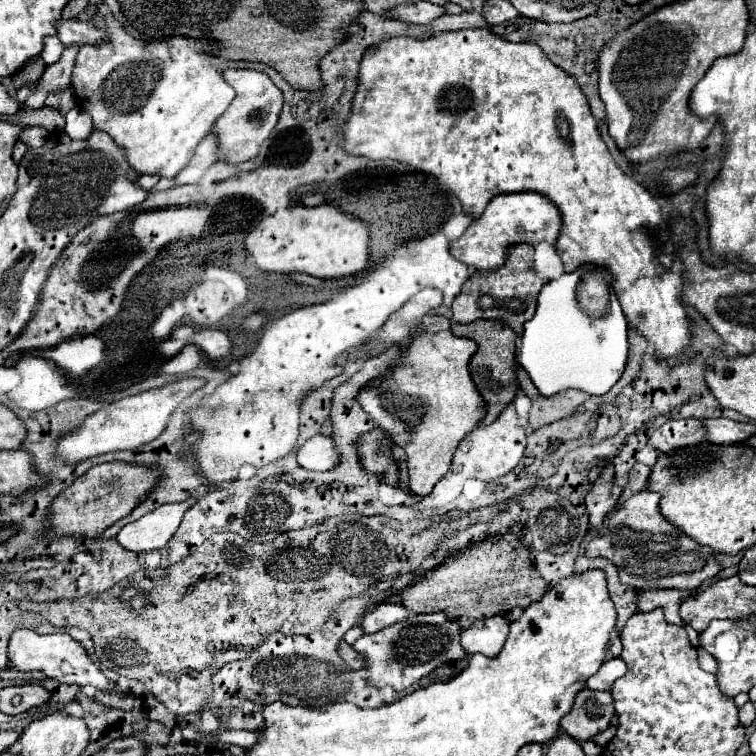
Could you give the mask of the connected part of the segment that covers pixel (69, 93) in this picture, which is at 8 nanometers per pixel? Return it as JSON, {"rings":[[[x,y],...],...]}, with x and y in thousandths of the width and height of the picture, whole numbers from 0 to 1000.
{"rings":[[[87,118],[79,123],[79,149],[87,152],[87,147],[93,147],[95,142],[101,142],[101,128],[98,128],[98,120],[95,118]]]}

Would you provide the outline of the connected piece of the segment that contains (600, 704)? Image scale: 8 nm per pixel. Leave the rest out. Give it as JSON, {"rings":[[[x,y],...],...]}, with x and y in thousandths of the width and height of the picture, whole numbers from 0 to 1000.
{"rings":[[[770,911],[757,933],[757,940],[741,954],[743,967],[749,967],[765,983],[783,978],[788,970],[804,964],[812,948],[812,925],[807,914],[780,914]]]}

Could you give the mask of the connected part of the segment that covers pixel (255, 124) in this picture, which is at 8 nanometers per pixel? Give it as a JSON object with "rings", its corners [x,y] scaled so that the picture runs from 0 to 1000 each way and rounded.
{"rings":[[[296,91],[294,102],[302,112],[310,115],[312,128],[307,131],[304,142],[291,152],[291,157],[283,163],[280,176],[288,187],[288,210],[299,213],[302,218],[315,218],[323,213],[331,213],[341,205],[344,192],[357,179],[357,173],[365,168],[370,147],[373,147],[373,123],[365,112],[354,104],[352,97],[333,94],[333,91]]]}

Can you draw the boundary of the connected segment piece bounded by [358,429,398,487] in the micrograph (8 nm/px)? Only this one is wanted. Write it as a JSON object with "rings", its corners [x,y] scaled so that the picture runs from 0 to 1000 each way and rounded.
{"rings":[[[495,567],[476,581],[474,591],[479,597],[481,615],[489,618],[492,626],[500,626],[513,642],[524,644],[526,620],[524,620],[524,610],[519,604],[519,594],[516,594],[519,589],[511,583],[511,573],[505,573],[503,567]]]}

